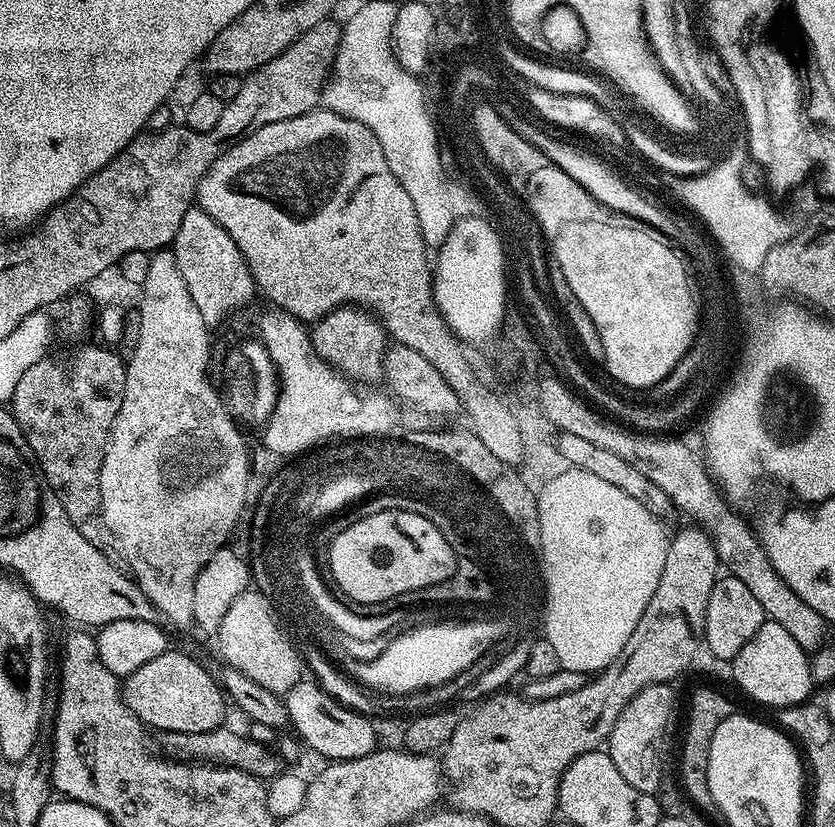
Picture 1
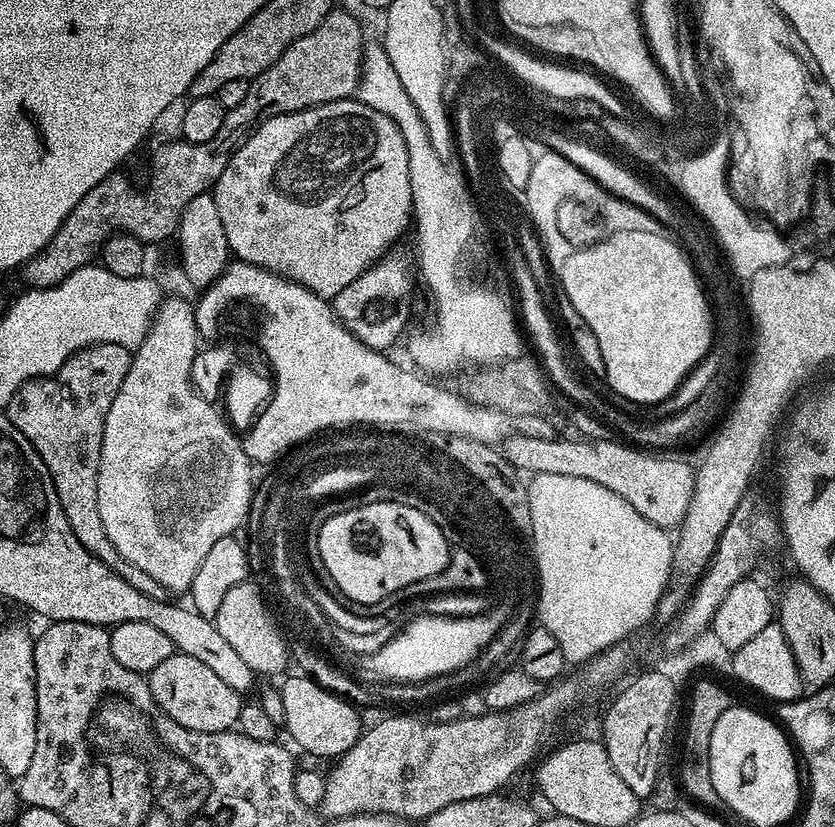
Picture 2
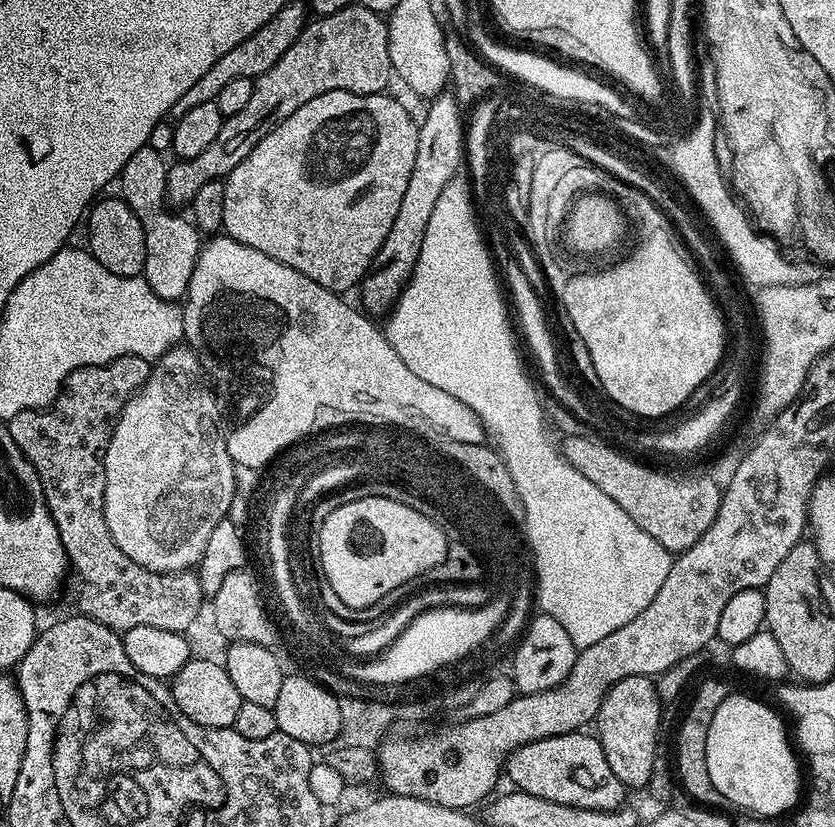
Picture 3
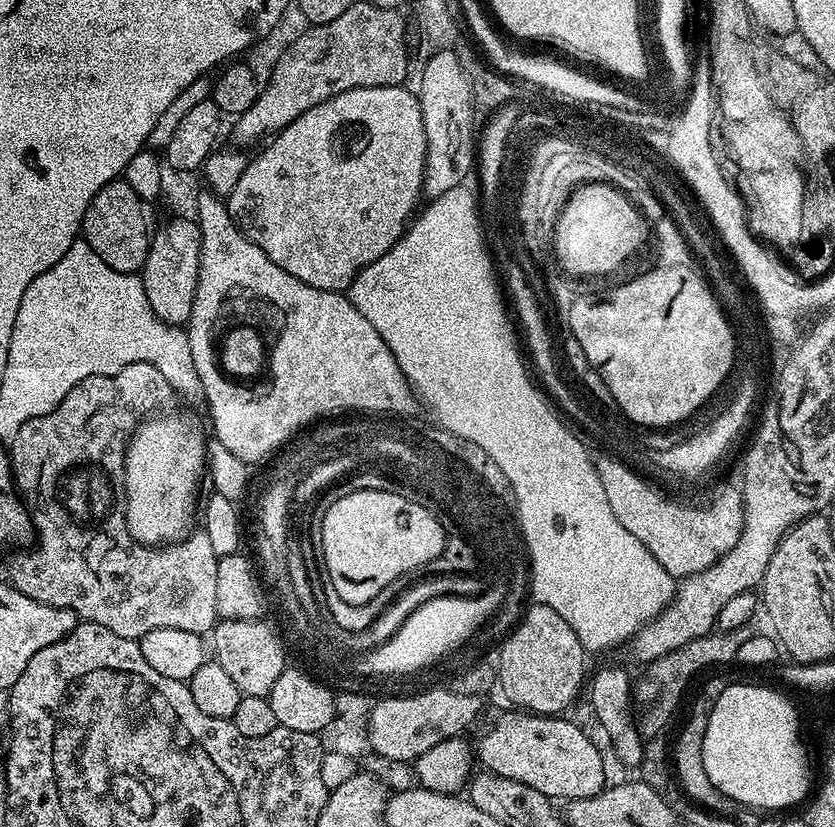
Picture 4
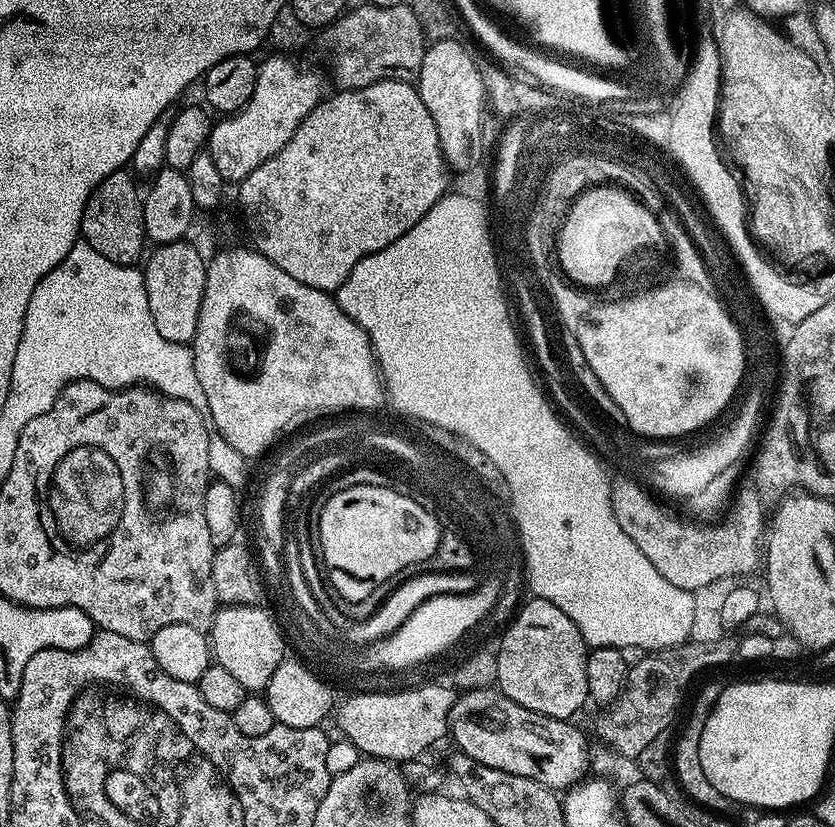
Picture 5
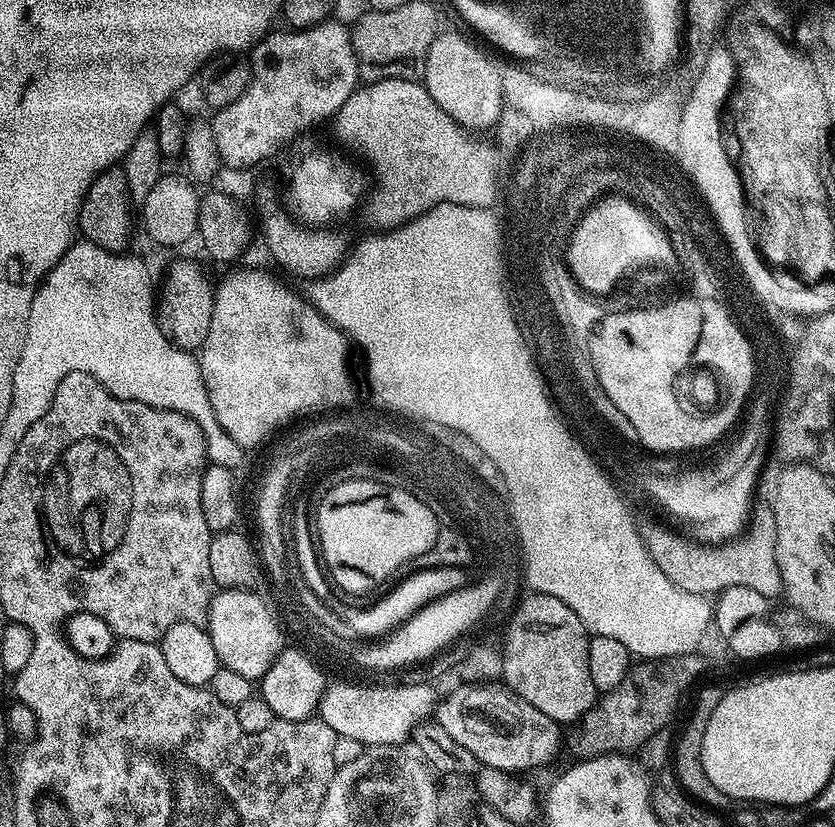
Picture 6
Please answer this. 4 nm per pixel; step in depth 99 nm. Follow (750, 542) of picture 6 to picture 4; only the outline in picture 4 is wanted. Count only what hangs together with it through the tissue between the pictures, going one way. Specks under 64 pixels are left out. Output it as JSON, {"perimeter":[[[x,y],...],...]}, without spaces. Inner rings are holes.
{"perimeter":[[[604,458],[596,464],[596,473],[606,490],[606,502],[610,502],[610,510],[614,510],[614,518],[622,522],[622,530],[630,530],[650,554],[674,578],[693,576],[706,570],[718,558],[722,558],[738,542],[744,525],[744,494],[739,487],[732,484],[720,484],[712,492],[712,505],[709,508],[699,508],[696,504],[679,504],[668,496],[663,496],[652,484],[643,480],[645,477],[639,471],[633,471],[620,458]]]}

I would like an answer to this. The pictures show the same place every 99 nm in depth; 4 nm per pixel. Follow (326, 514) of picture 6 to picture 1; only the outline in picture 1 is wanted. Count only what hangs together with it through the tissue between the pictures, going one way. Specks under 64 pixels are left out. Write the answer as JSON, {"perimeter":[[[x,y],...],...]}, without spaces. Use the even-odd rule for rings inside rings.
{"perimeter":[[[398,509],[348,522],[332,540],[329,552],[336,585],[359,603],[383,602],[456,574],[457,554],[438,527],[416,513]]]}

